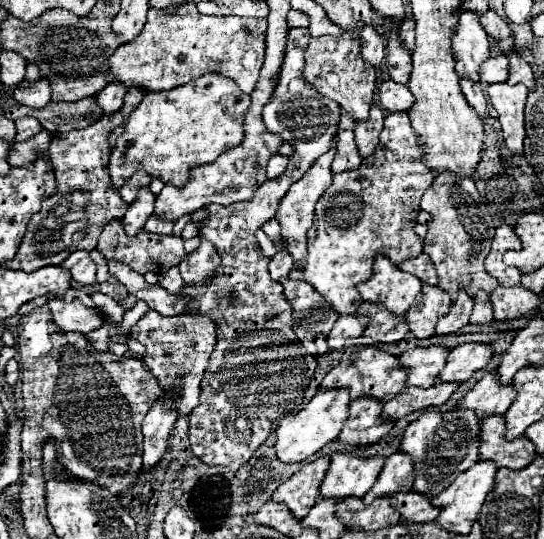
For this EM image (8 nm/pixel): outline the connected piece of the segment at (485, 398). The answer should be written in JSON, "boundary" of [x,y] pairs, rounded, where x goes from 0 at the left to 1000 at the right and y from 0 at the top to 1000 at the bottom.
{"boundary":[[[903,688],[892,692],[892,699],[877,707],[866,725],[858,725],[858,733],[844,744],[840,759],[866,759],[881,777],[892,777],[903,770],[925,770],[943,740],[947,718],[917,714],[917,707],[910,707],[910,688]]]}

